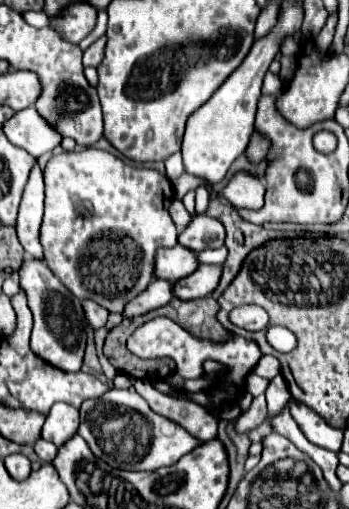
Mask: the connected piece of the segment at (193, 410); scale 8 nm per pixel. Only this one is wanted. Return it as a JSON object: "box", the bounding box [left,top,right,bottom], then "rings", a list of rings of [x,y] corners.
{"box":[134,379,218,441],"rings":[[[138,379],[134,383],[134,389],[148,401],[152,411],[156,411],[164,417],[170,417],[172,421],[176,421],[178,425],[188,429],[200,441],[210,441],[218,435],[218,419],[210,417],[210,413],[206,413],[206,409],[202,405],[168,397],[168,395],[156,391],[148,381],[142,381],[142,379]]]}

